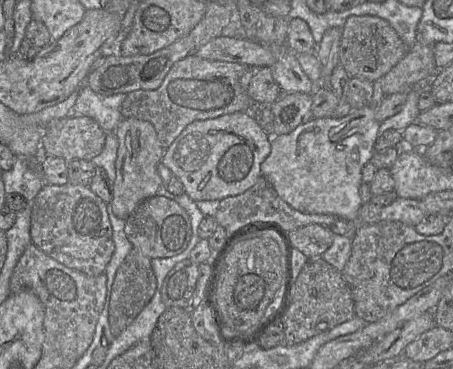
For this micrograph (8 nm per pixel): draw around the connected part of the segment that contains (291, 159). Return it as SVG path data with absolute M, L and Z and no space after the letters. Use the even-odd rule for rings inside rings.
M371 105L351 110L342 118L312 118L288 134L272 137L270 153L260 165L261 176L283 201L299 212L331 214L347 221L358 221L358 211L363 204L359 193L362 168L375 153L374 144L380 134L379 126L375 109Z

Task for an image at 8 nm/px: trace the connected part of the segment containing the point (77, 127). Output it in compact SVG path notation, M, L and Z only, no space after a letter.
M67 116L51 122L42 139L43 154L64 159L91 160L101 153L106 140L96 121L86 116Z

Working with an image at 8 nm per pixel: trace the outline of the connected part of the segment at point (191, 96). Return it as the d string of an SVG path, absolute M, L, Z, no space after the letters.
M190 54L171 67L157 89L141 89L128 93L121 105L122 118L150 122L161 146L166 150L194 121L213 119L235 112L250 112L256 103L241 84L248 68L247 65L237 62L208 60Z

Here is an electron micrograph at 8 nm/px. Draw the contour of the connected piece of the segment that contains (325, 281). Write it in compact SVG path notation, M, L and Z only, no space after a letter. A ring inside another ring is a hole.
M322 257L308 259L295 281L289 309L284 317L284 340L280 345L292 346L328 331L355 316L350 289L337 269Z

